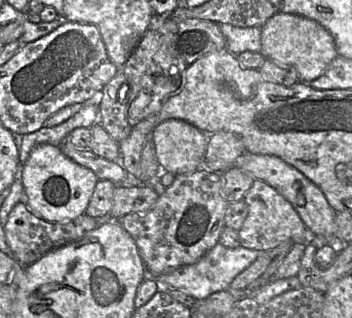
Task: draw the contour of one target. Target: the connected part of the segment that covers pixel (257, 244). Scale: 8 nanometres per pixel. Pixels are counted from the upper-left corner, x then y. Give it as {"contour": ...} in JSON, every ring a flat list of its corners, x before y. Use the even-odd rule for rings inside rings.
{"contour":[[255,179,243,201,247,204,248,214,238,231,241,246,264,252,288,240,294,244,310,242,309,230,292,204,268,183]]}

